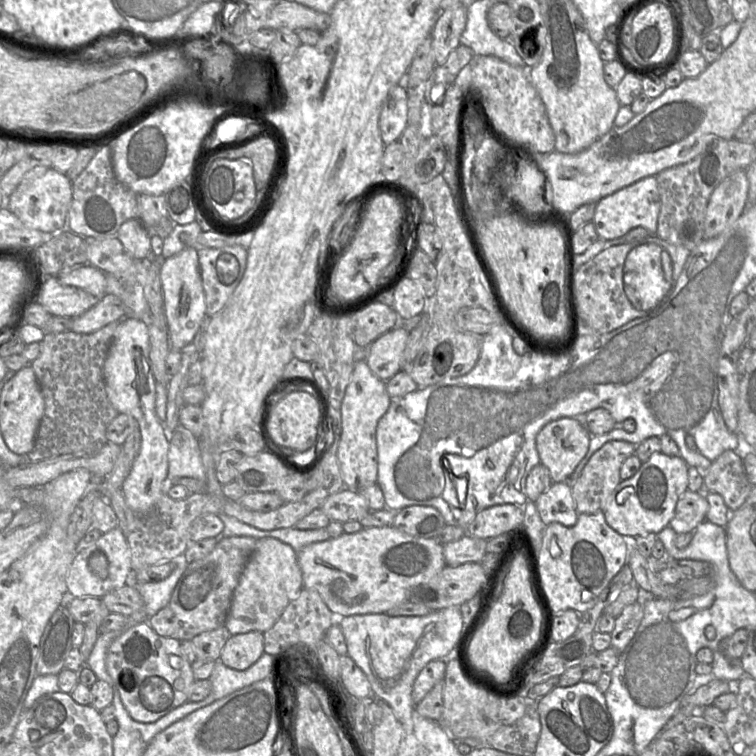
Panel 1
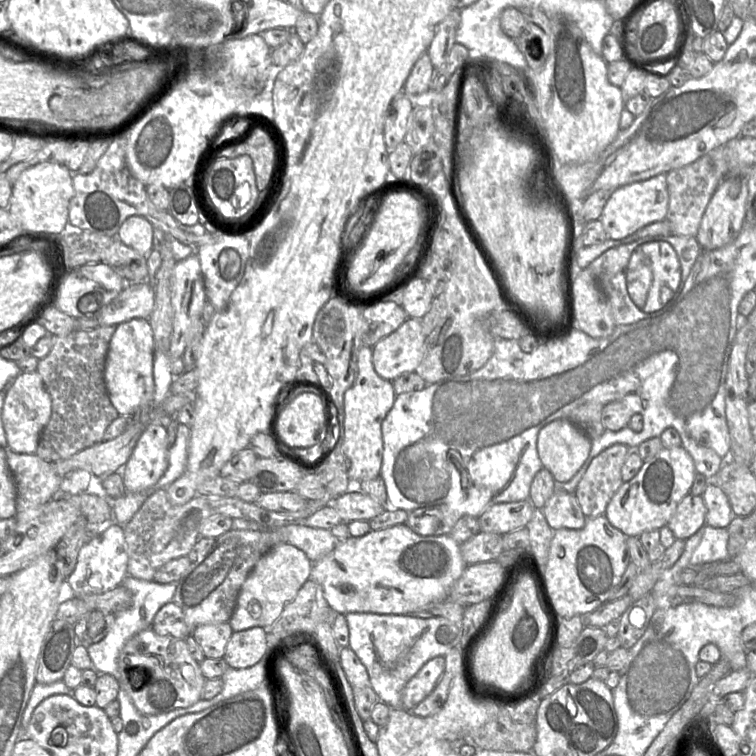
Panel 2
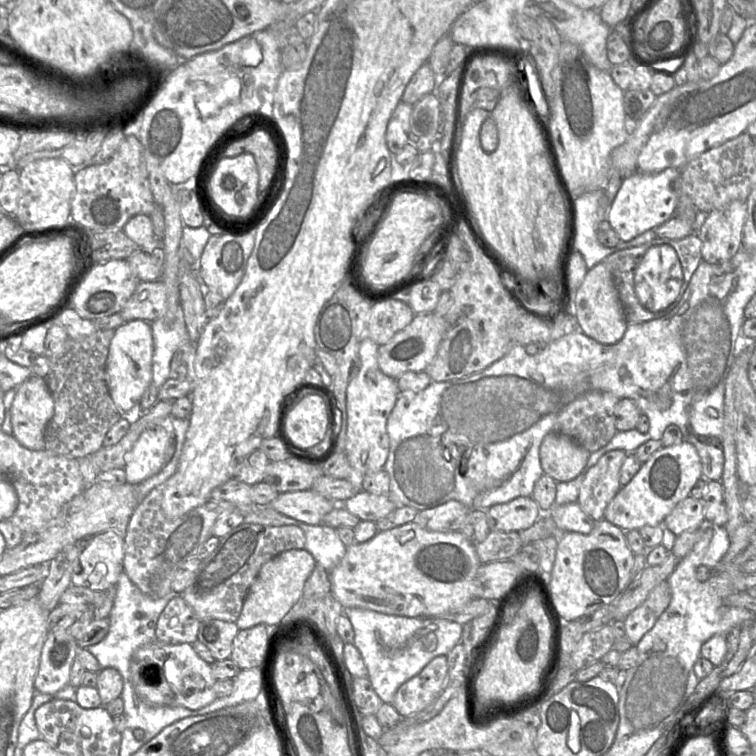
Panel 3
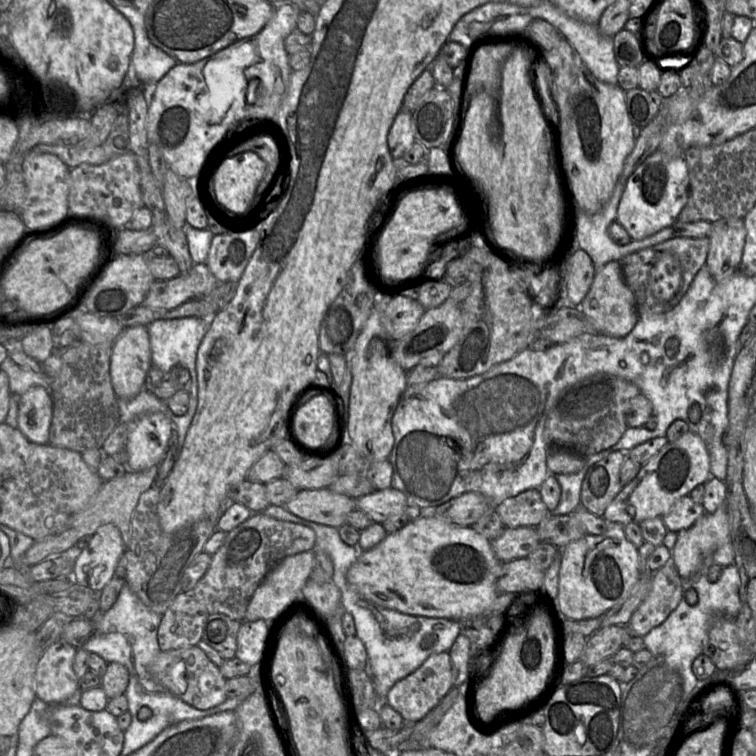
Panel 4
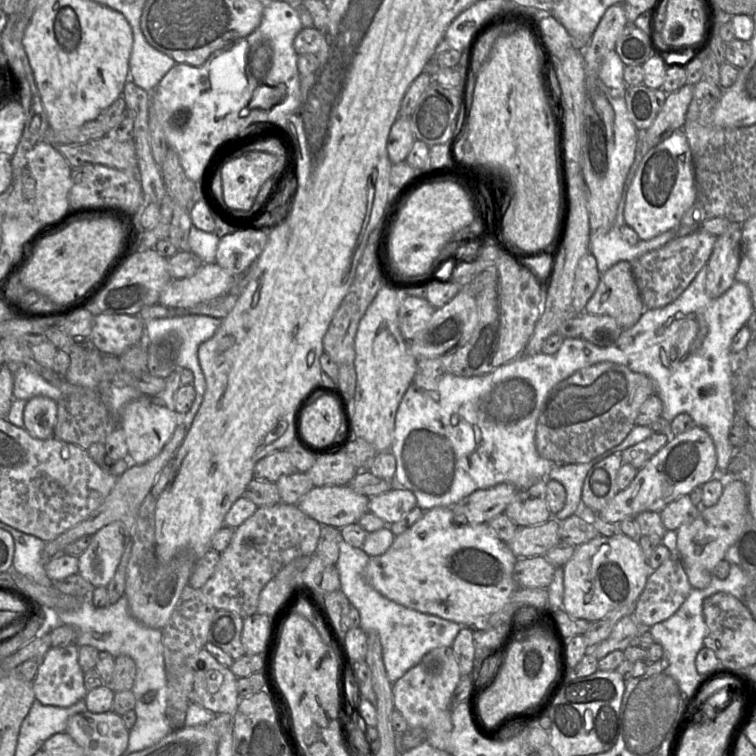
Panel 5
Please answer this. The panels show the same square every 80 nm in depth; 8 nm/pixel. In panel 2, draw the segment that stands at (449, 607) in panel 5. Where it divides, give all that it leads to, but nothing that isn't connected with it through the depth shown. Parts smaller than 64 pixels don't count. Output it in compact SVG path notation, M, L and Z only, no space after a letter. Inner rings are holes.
M399 524L339 541L333 551L312 563L310 579L322 586L329 607L337 614L368 612L409 615L430 603L447 600L451 587L461 577L466 566L460 544L449 535L420 536L405 524Z

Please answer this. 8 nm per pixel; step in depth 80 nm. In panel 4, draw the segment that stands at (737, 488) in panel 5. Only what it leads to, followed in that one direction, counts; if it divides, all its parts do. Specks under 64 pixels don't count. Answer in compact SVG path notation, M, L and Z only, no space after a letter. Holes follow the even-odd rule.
M725 504L714 513L705 512L692 527L678 532L671 560L683 579L697 572L706 574L712 565L712 554L727 541L730 524Z

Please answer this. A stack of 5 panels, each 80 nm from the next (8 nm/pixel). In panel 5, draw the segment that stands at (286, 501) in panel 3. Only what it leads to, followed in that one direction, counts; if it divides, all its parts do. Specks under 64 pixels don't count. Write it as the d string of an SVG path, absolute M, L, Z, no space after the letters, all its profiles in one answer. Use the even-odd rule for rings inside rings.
M350 486L314 487L297 506L320 524L341 529L357 523L368 511L369 497L356 493Z

